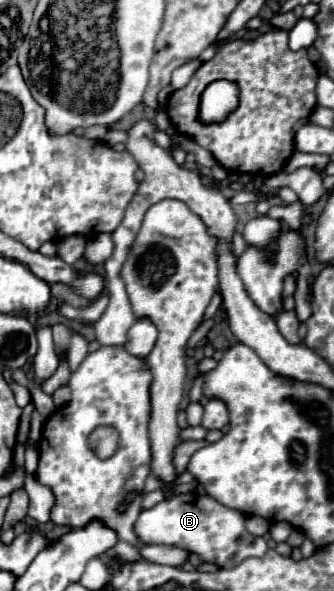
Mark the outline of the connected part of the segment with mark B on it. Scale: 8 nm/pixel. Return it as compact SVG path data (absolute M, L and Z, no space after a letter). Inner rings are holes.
M196 493L170 497L150 509L142 509L134 523L134 533L146 545L156 543L184 547L200 555L206 563L216 563L224 569L236 567L248 557L262 557L268 551L264 537L256 537L246 531L244 515L240 511L224 507L208 495Z

